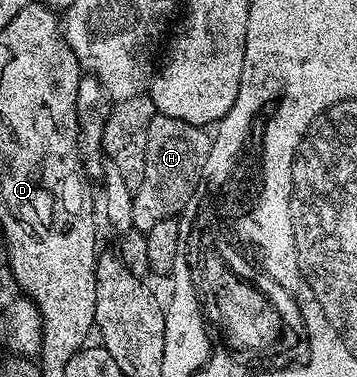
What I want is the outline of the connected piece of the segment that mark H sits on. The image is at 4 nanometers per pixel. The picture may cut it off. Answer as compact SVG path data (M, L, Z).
M156 113L152 117L152 121L148 125L148 149L146 150L146 156L144 157L144 181L140 181L140 189L136 189L132 192L132 198L130 200L132 203L132 221L134 222L134 227L137 228L139 232L145 233L145 231L152 229L152 225L156 225L159 221L181 216L182 210L188 205L188 201L194 196L195 191L198 189L198 184L202 181L202 170L208 161L208 153L210 152L210 145L212 142L211 136L206 136L206 133L207 132L201 127L197 127L191 123L185 123L179 119L173 119L167 115L159 115Z

